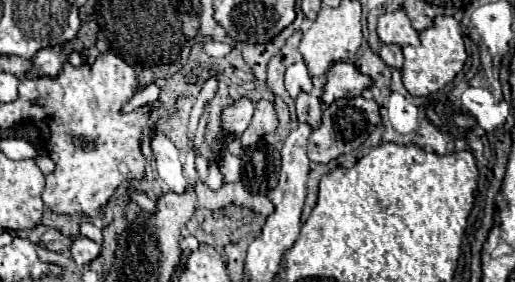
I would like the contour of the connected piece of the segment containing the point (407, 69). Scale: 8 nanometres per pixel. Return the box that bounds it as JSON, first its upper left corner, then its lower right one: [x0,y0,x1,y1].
[401,17,467,95]

